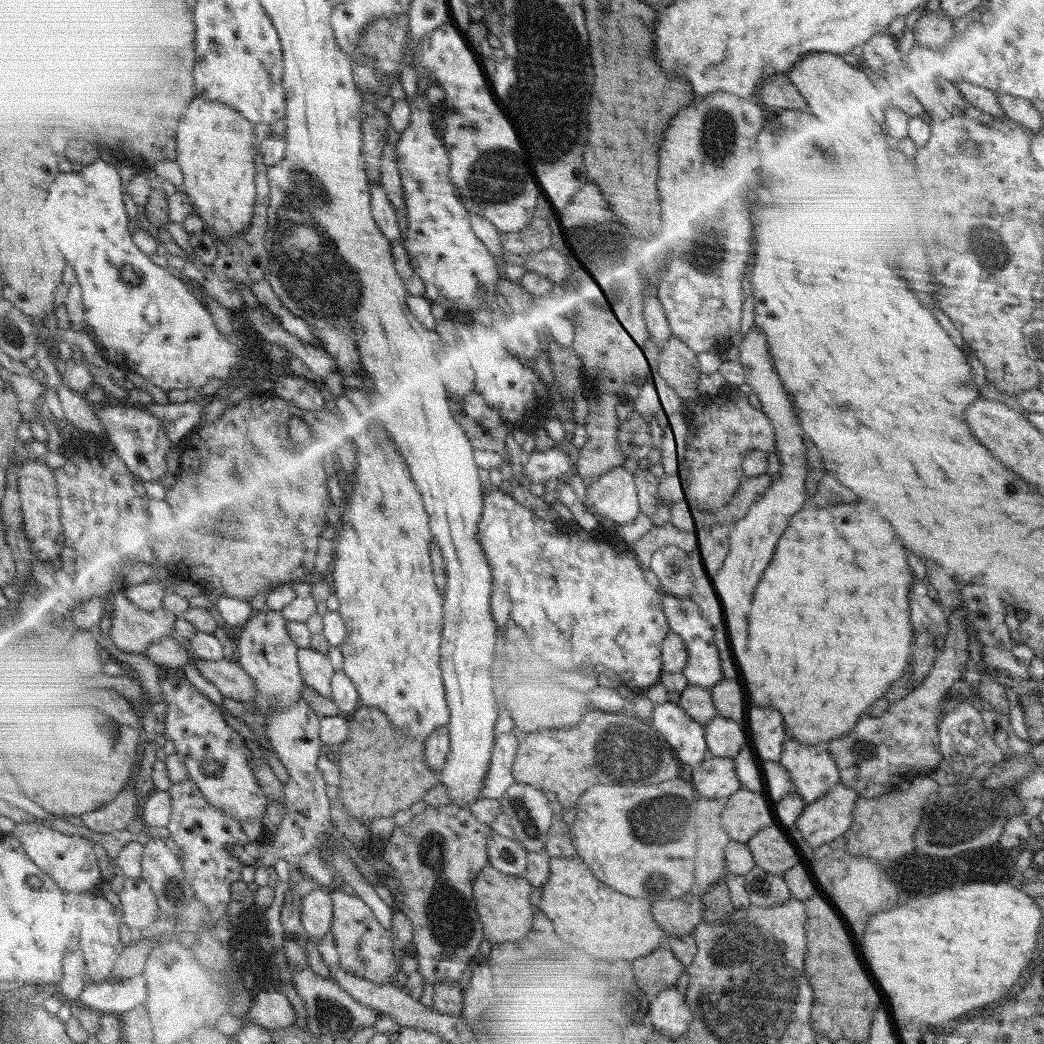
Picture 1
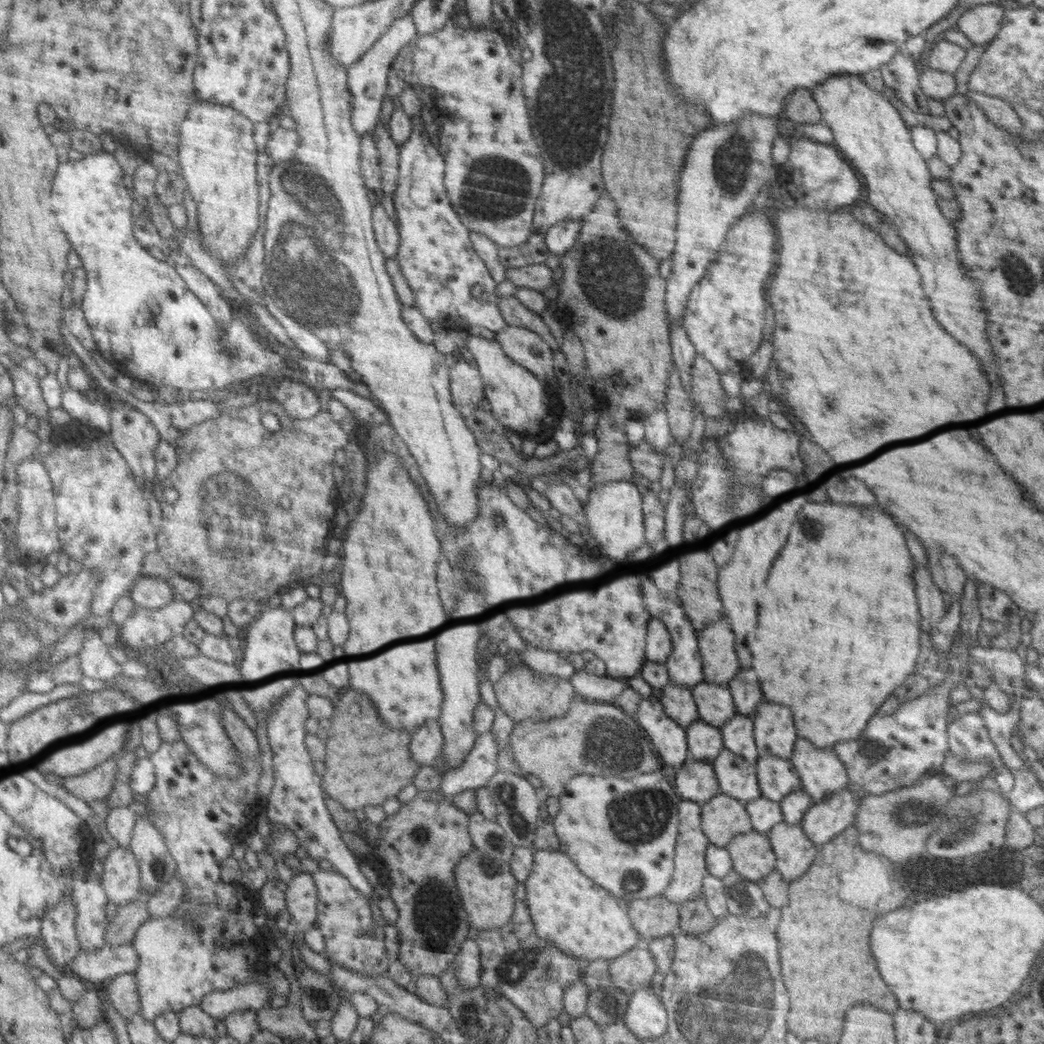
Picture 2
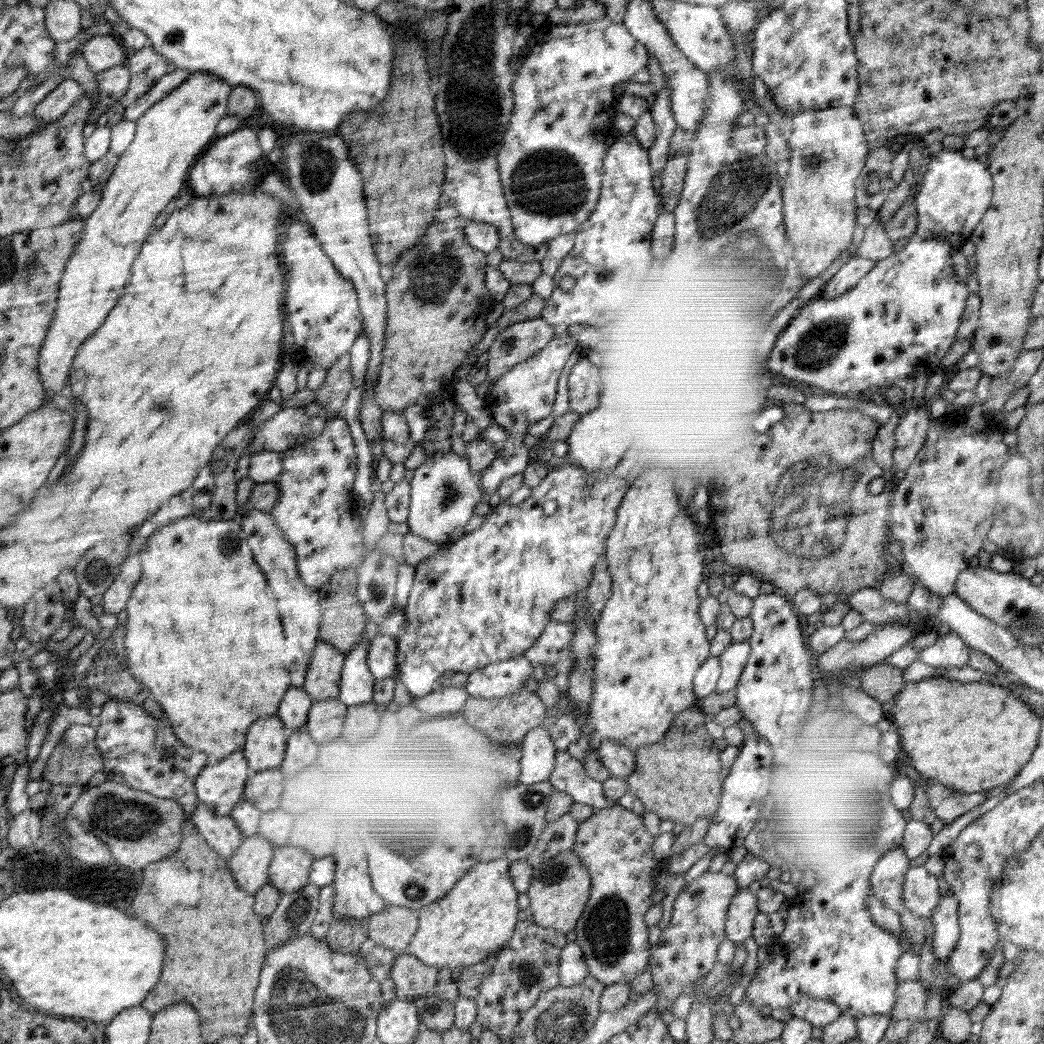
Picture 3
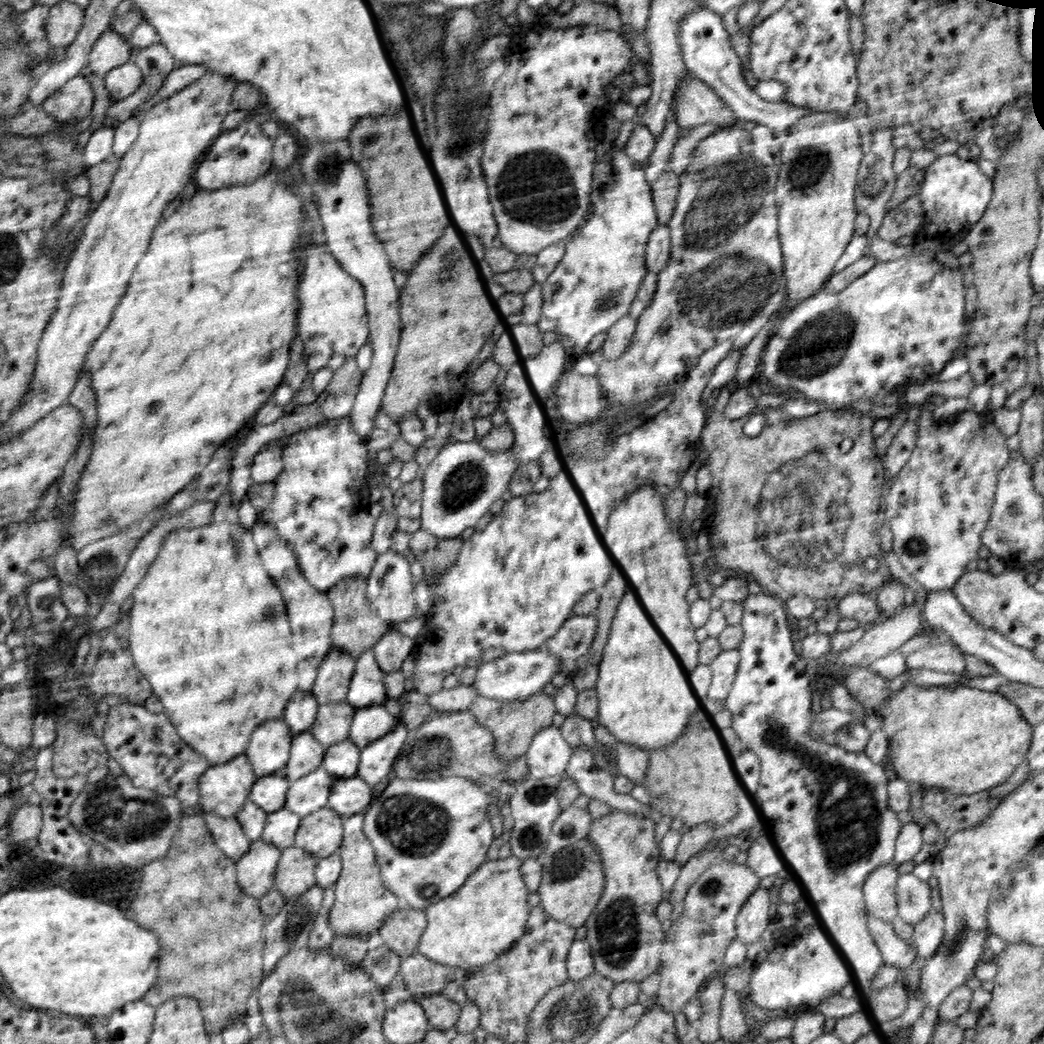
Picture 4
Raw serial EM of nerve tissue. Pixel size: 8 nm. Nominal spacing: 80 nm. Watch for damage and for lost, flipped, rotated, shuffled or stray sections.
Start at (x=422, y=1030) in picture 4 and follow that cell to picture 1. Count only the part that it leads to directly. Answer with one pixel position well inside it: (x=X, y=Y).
(x=669, y=1017)

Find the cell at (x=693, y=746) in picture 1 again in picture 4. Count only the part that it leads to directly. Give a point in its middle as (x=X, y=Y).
(x=377, y=760)

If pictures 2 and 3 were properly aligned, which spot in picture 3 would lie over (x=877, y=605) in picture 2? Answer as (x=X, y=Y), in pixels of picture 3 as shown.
(x=164, y=609)

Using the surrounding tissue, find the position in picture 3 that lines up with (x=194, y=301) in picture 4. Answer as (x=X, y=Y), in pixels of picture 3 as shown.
(x=189, y=303)

